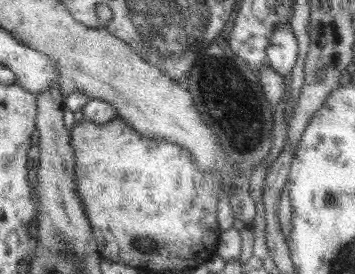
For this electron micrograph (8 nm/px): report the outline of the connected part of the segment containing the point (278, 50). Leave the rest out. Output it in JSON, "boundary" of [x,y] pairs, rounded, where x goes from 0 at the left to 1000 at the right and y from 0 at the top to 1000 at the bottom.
{"boundary":[[[814,80],[792,84],[763,128],[749,179],[752,230],[794,277],[820,270],[837,226],[837,146]]]}

